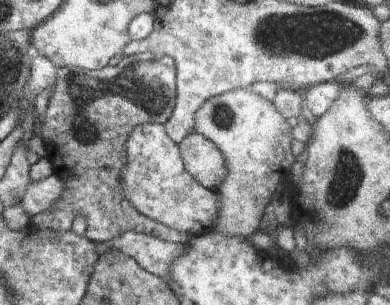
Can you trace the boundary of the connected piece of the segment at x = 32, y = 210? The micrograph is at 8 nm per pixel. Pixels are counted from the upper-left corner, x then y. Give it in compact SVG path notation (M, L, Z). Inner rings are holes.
M55 173L38 182L31 182L22 197L21 207L30 219L54 209L54 204L66 188L65 182Z

